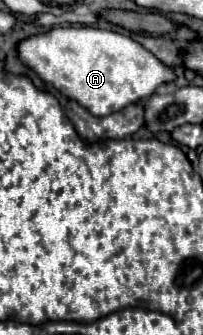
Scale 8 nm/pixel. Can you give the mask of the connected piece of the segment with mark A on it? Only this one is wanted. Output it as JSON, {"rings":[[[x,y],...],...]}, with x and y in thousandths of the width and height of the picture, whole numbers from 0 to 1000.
{"rings":[[[261,81],[84,128],[84,164],[202,242],[261,254],[320,290],[389,301],[478,349],[547,343],[645,307],[685,307],[764,266],[862,236],[852,206],[626,104],[488,81]]]}

